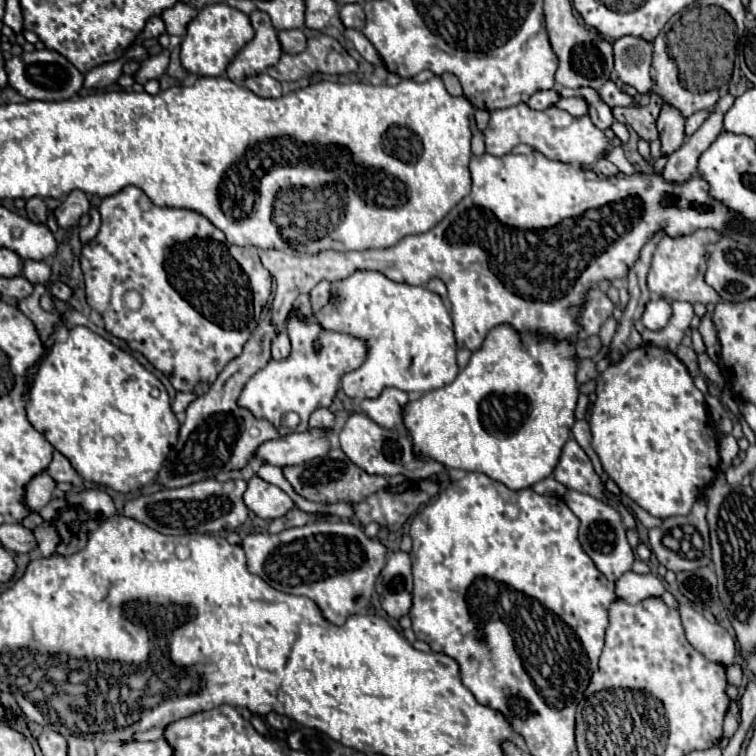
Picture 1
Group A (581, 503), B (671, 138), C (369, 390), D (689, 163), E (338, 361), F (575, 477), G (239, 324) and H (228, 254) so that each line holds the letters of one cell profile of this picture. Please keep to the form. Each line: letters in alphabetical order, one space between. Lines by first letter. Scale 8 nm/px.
A
B
C
D
E
F
G H

